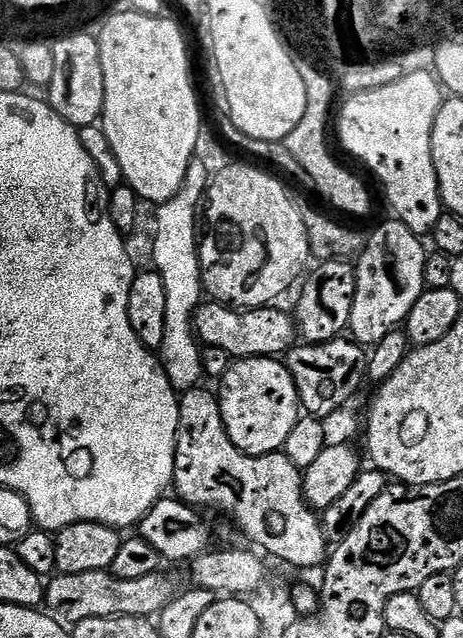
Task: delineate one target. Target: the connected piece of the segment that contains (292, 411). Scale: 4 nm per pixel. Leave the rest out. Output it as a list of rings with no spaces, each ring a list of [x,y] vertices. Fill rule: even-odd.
[[[253,356],[247,360],[238,358],[220,378],[220,384],[222,392],[217,393],[220,414],[224,418],[228,438],[232,438],[237,448],[250,456],[263,456],[269,452],[285,449],[288,434],[292,434],[292,426],[296,426],[296,422],[300,419],[296,382],[286,369],[285,363],[281,359],[268,356]]]

